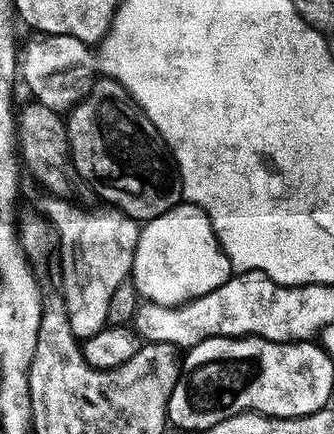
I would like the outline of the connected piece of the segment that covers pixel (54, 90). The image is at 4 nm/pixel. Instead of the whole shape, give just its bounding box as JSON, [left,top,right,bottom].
[20,35,96,113]

